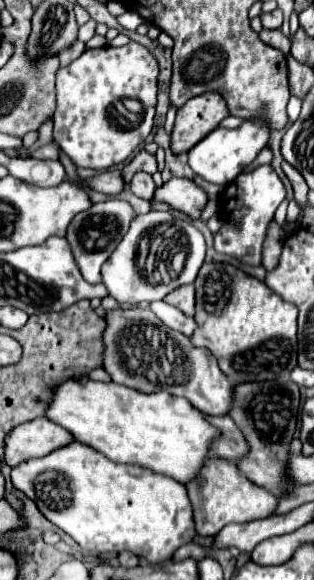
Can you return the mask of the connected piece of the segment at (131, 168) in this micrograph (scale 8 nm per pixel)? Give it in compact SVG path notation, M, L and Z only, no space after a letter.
M141 149L135 155L135 159L129 165L123 167L123 175L125 175L125 183L127 185L129 185L129 179L133 177L133 173L137 173L137 171L147 171L147 173L153 175L157 171L157 157L153 153L149 153L149 151Z

